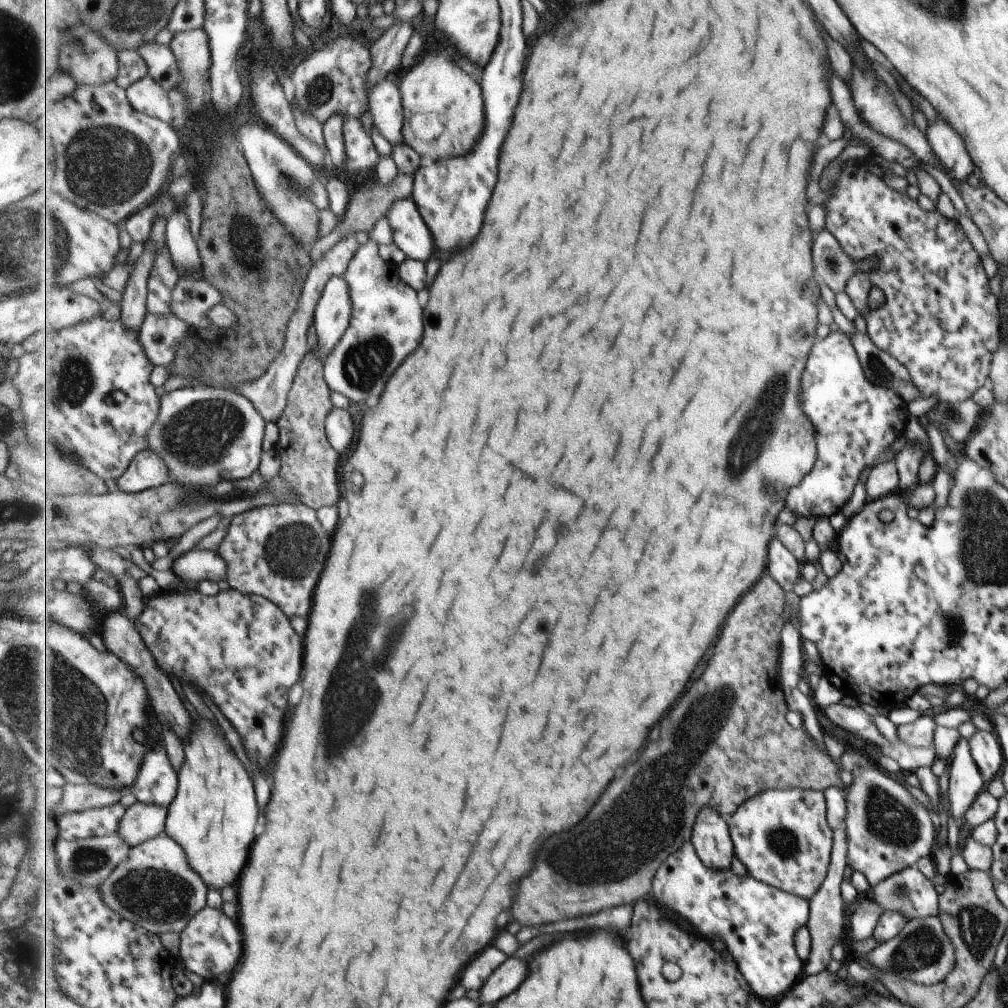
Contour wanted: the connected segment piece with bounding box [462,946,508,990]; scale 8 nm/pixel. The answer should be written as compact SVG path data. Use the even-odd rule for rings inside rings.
M496 946L488 948L486 952L482 952L470 966L468 966L468 972L464 972L464 980L462 984L468 988L468 990L482 990L484 988L484 982L496 972L498 966L502 966L504 962L508 960L508 956L498 950Z

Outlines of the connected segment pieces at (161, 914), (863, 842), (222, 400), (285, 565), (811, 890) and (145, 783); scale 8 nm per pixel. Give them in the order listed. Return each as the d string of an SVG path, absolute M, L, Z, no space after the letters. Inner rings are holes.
M166 832L133 847L129 859L124 861L100 888L107 905L124 918L157 935L166 934L166 932L182 934L190 926L194 916L200 914L208 906L208 892L210 892L206 881L195 868L192 868L186 849Z
M859 770L848 773L851 787L845 799L845 831L848 839L847 865L860 871L875 887L881 880L914 867L918 859L932 857L937 842L936 817L888 773Z
M205 383L167 392L161 399L161 413L158 423L151 430L148 449L157 452L167 462L171 472L169 482L201 489L218 486L223 481L247 479L261 469L268 422L246 395Z
M288 501L266 505L232 518L229 532L221 543L218 552L228 561L230 584L248 595L264 595L283 608L289 617L310 616L314 608L314 594L322 572L328 564L332 550L332 538L318 518L318 510L304 501Z
M770 789L747 800L728 819L734 836L737 858L747 867L750 876L777 889L798 895L808 902L820 892L830 862L832 829L826 820L826 802L822 791L810 789Z
M151 744L153 749L146 757L139 779L130 791L142 803L171 806L179 795L180 772L172 764L166 744Z

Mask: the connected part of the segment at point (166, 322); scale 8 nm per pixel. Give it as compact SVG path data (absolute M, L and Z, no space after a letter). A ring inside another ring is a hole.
M152 311L147 314L139 339L155 366L172 365L182 341L188 339L188 322L176 313L161 315Z

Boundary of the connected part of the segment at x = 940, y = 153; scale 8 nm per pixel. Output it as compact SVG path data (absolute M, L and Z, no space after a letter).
M938 115L938 120L927 128L927 139L947 176L960 183L968 182L974 163L959 133Z

